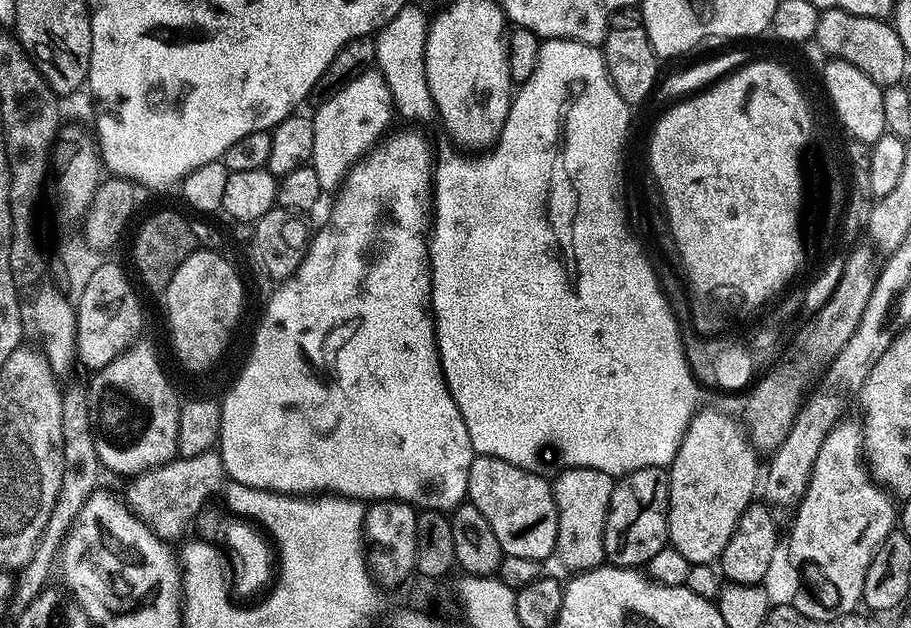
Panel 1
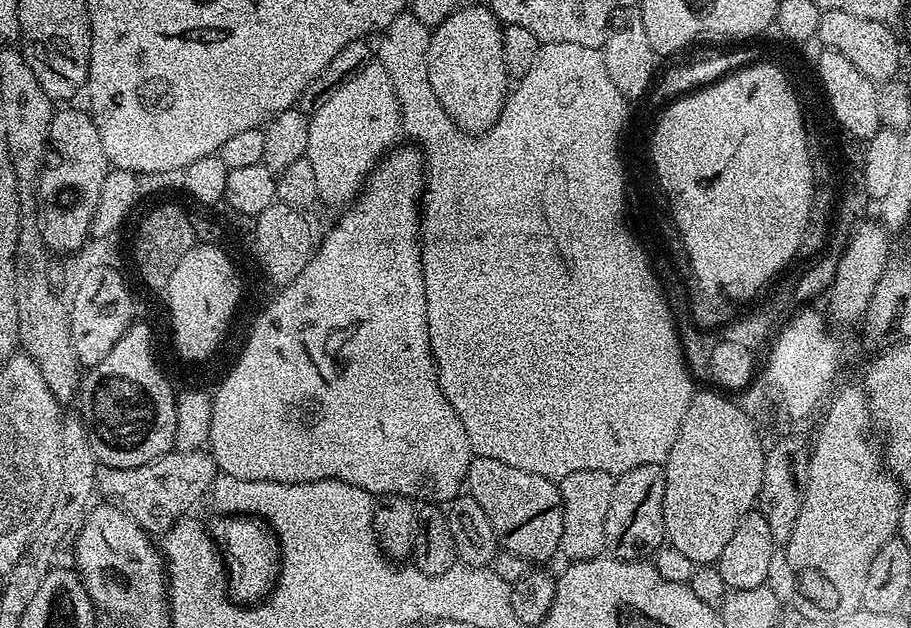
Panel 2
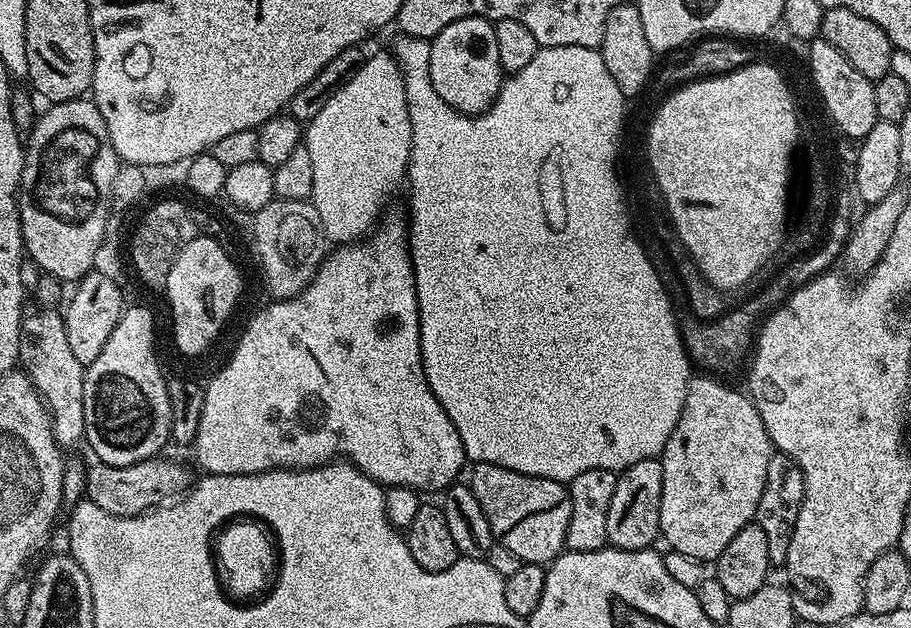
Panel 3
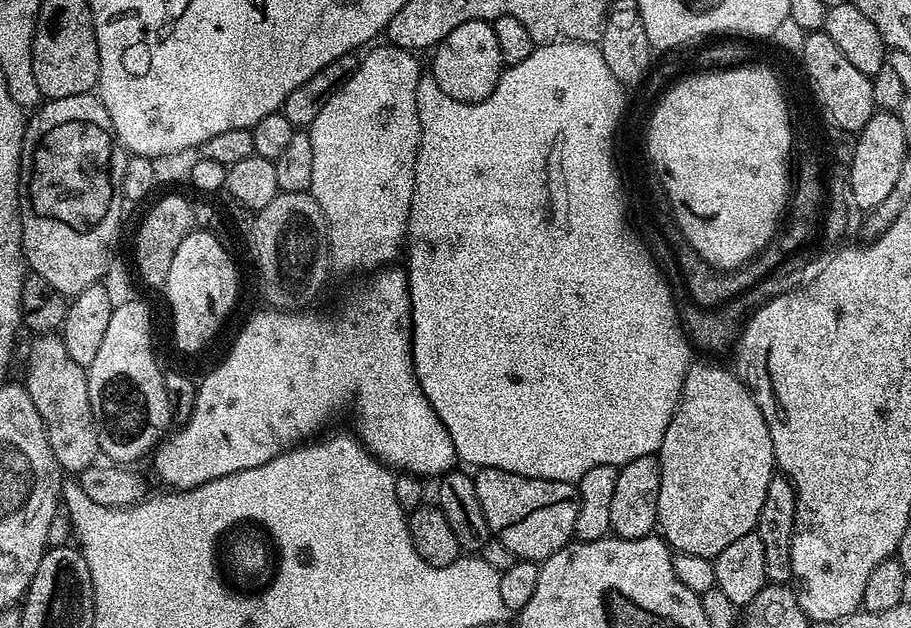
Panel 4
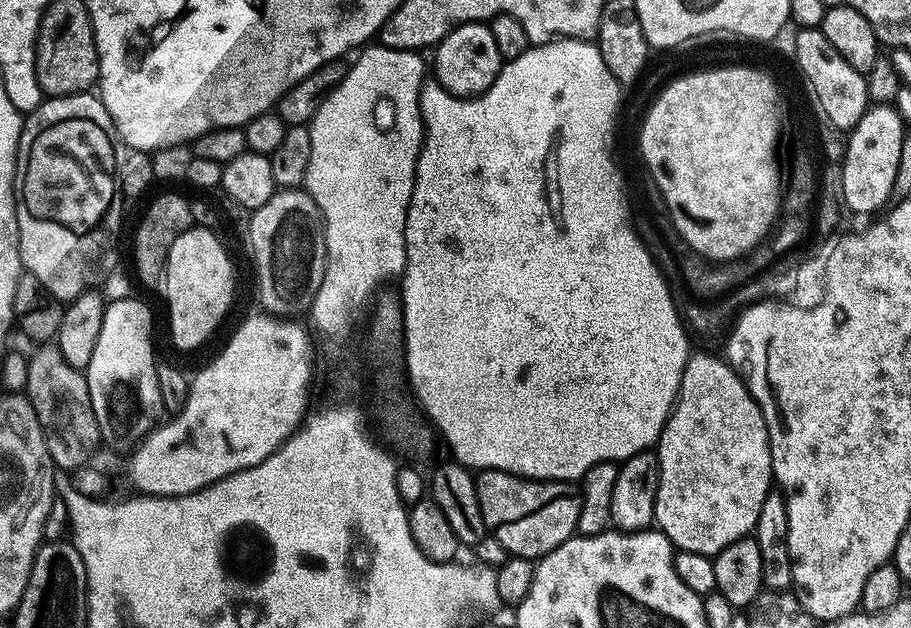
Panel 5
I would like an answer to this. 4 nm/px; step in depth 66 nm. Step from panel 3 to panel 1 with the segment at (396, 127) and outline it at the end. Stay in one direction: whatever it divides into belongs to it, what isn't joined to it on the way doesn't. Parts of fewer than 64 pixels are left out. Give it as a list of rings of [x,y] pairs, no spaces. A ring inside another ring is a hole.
[[[379,70],[358,74],[334,98],[323,101],[317,112],[311,113],[314,126],[314,150],[310,167],[318,174],[321,189],[339,189],[352,165],[372,151],[374,145],[389,131],[388,123],[394,117],[390,86]]]

